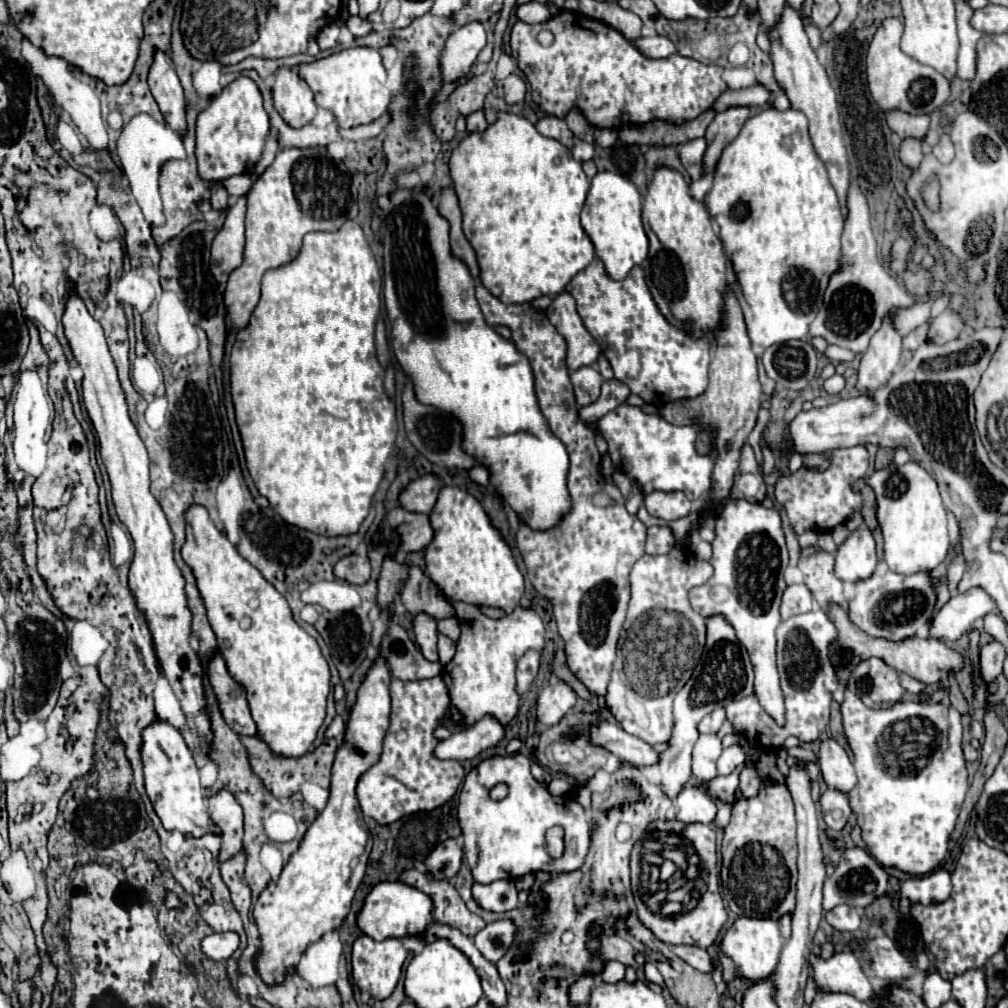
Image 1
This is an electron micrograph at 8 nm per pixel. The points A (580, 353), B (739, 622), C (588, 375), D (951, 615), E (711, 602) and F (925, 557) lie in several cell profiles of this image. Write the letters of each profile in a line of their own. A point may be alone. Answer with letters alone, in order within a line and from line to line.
A
B E
C
D
F

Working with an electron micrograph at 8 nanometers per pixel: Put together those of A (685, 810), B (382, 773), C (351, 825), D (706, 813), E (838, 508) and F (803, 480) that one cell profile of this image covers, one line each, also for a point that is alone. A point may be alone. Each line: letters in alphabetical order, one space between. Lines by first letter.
A D
B
C
E F

